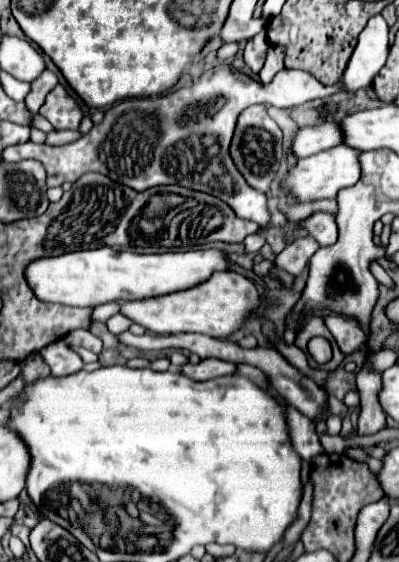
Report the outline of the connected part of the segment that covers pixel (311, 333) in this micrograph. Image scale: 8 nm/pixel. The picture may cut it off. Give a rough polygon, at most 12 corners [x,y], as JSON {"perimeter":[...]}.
{"perimeter":[[309,317],[297,333],[295,345],[307,353],[307,343],[317,335],[335,339],[321,317]]}

